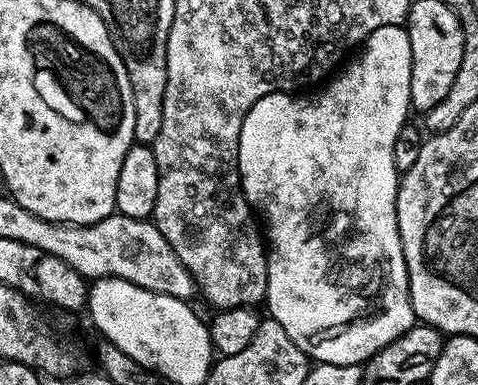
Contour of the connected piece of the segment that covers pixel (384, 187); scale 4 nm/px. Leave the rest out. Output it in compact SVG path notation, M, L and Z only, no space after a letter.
M403 24L377 26L377 30L373 30L373 34L367 36L358 51L342 65L342 68L343 73L340 76L332 75L331 84L324 83L322 87L315 90L320 92L315 92L312 96L303 96L307 94L295 92L274 92L265 94L260 100L253 102L249 114L245 114L245 122L241 126L239 135L239 187L242 188L243 196L251 204L252 209L258 210L261 216L263 211L263 216L267 219L267 228L265 224L267 250L265 308L271 311L268 312L270 319L281 322L285 334L289 334L289 338L293 338L293 342L297 342L297 346L301 346L303 353L312 361L337 366L350 364L363 366L381 349L389 346L389 342L401 338L401 334L408 332L417 323L409 298L409 276L405 266L405 254L401 250L401 234L397 230L395 203L401 174L393 162L393 142L397 142L397 134L401 126L408 123L407 112L412 111L409 98L411 51L406 27Z

